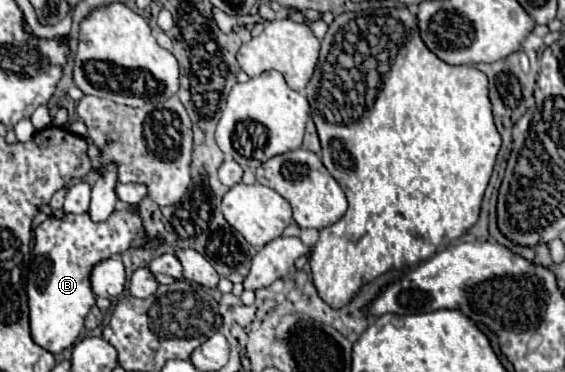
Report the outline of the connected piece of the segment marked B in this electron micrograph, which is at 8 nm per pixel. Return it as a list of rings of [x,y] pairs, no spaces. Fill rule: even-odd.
[[[127,209],[113,211],[107,221],[95,223],[89,213],[65,215],[63,219],[47,217],[35,229],[33,259],[27,275],[27,295],[31,311],[31,335],[35,343],[51,353],[61,353],[73,347],[83,331],[83,321],[91,307],[95,305],[95,295],[91,289],[91,269],[127,249],[157,249],[163,241],[151,239],[143,227],[139,213]]]

